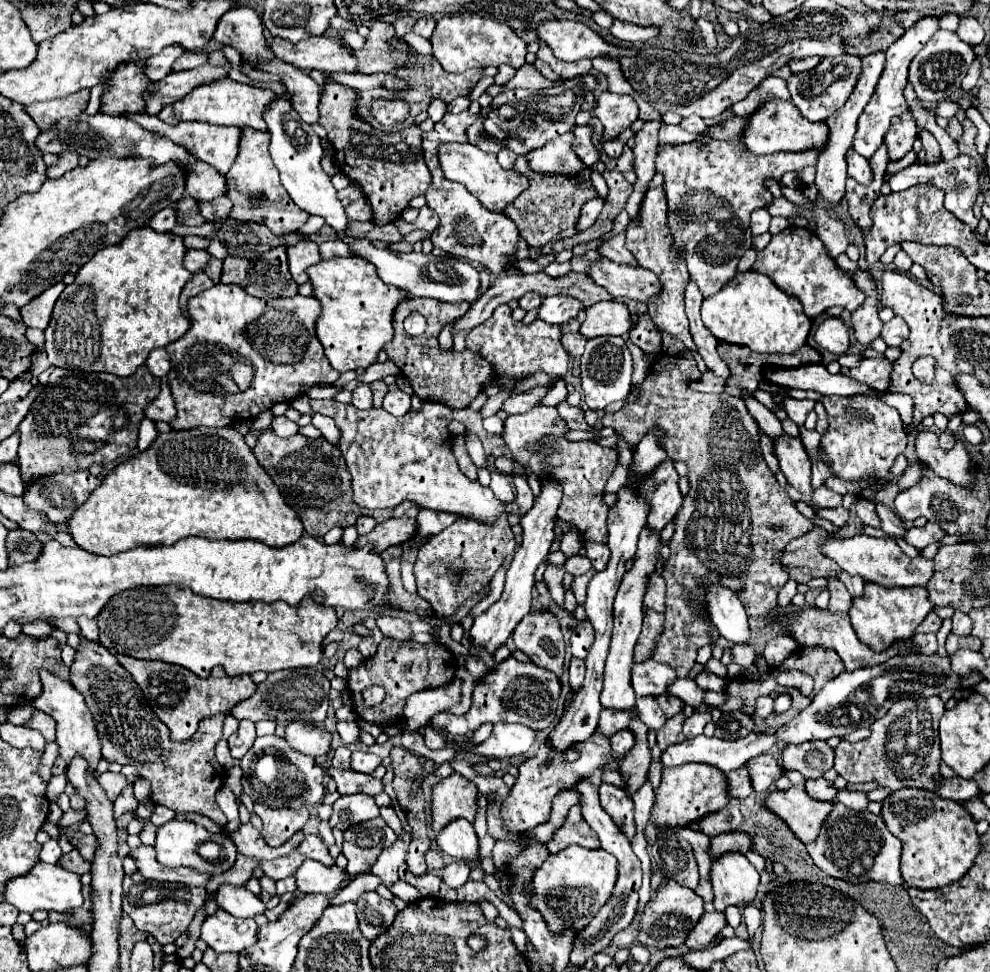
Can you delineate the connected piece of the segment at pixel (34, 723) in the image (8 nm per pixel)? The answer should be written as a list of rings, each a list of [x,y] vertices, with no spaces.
[[[34,711],[32,717],[24,723],[24,727],[30,727],[30,729],[36,729],[42,733],[42,737],[46,741],[54,741],[54,733],[56,733],[56,721],[52,721],[52,717],[48,717],[46,713],[40,713],[40,711]]]

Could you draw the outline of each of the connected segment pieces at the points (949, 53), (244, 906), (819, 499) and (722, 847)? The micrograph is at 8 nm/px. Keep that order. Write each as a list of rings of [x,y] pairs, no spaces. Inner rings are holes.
[[[938,31],[938,35],[932,35],[932,39],[926,43],[926,47],[914,57],[912,65],[910,65],[910,85],[916,91],[916,97],[924,103],[938,103],[948,99],[950,95],[954,95],[960,85],[962,79],[968,73],[968,67],[972,65],[974,59],[974,51],[970,45],[966,45],[964,41],[960,41],[956,35],[948,33],[948,31]]]
[[[220,885],[216,891],[216,903],[234,917],[254,917],[266,909],[266,905],[254,893],[236,885]]]
[[[818,487],[818,489],[814,491],[814,501],[816,501],[822,509],[832,509],[832,507],[838,505],[840,495],[834,493],[834,491],[828,489],[828,487]]]
[[[728,831],[728,833],[720,833],[720,837],[712,839],[710,845],[710,853],[714,853],[714,857],[722,851],[740,851],[746,853],[752,847],[752,839],[744,833],[744,831]]]

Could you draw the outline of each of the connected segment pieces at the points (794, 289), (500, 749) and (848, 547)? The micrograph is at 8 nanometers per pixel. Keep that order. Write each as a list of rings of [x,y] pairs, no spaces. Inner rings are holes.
[[[788,227],[782,233],[774,235],[770,243],[758,251],[752,271],[768,275],[782,291],[794,295],[804,305],[804,313],[814,319],[822,315],[828,307],[840,305],[848,311],[858,309],[864,301],[864,293],[856,289],[852,277],[834,265],[834,259],[828,255],[824,243],[804,227]]]
[[[496,723],[492,734],[486,743],[472,747],[470,751],[464,751],[468,755],[476,757],[494,757],[494,759],[506,759],[506,757],[518,757],[524,751],[530,749],[534,743],[534,731],[526,725],[510,725],[510,723]]]
[[[854,535],[846,539],[834,539],[828,537],[818,549],[824,553],[824,557],[838,563],[842,571],[848,575],[860,575],[864,581],[878,583],[882,587],[914,587],[914,585],[926,585],[934,575],[934,561],[926,559],[922,555],[908,557],[894,539],[890,537],[868,537],[868,535]]]

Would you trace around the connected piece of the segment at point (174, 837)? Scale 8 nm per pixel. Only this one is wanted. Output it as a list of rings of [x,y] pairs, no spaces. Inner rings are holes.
[[[168,821],[166,825],[158,827],[158,839],[156,839],[156,853],[158,853],[158,861],[166,867],[190,867],[198,873],[208,873],[208,875],[216,875],[216,873],[224,873],[228,869],[232,869],[232,863],[234,863],[234,853],[236,853],[236,847],[232,843],[232,839],[228,837],[222,837],[222,835],[214,835],[214,833],[208,833],[204,827],[192,823],[192,821]],[[206,841],[214,841],[218,845],[224,847],[226,851],[226,857],[220,857],[218,863],[214,861],[206,861],[200,857],[198,853],[198,847]]]

